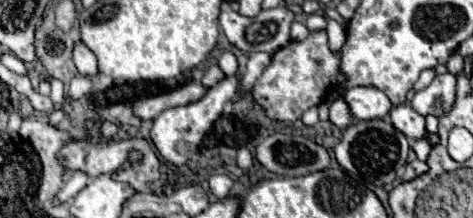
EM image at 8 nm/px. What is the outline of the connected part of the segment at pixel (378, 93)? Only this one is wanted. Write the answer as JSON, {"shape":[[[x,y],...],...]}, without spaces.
{"shape":[[[350,88],[344,90],[342,94],[346,96],[346,102],[350,104],[354,118],[360,120],[384,118],[392,108],[388,96],[378,88]]]}

